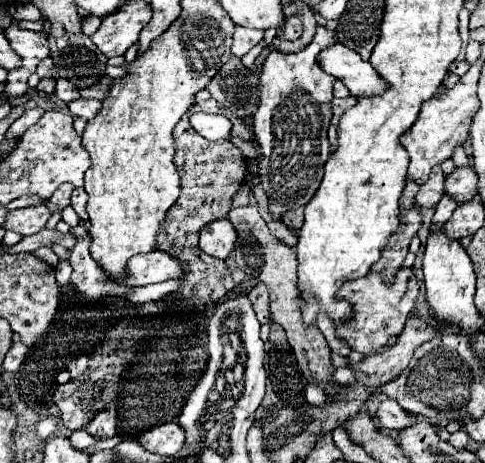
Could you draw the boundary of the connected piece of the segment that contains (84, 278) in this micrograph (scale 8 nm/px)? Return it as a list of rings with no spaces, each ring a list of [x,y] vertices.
[[[75,226],[71,230],[77,236],[77,244],[69,256],[69,264],[73,268],[73,274],[71,274],[73,286],[93,300],[99,300],[103,296],[125,294],[123,286],[109,280],[107,274],[103,272],[103,268],[91,258],[91,254],[89,254],[89,242],[91,242],[89,232],[83,226]]]

